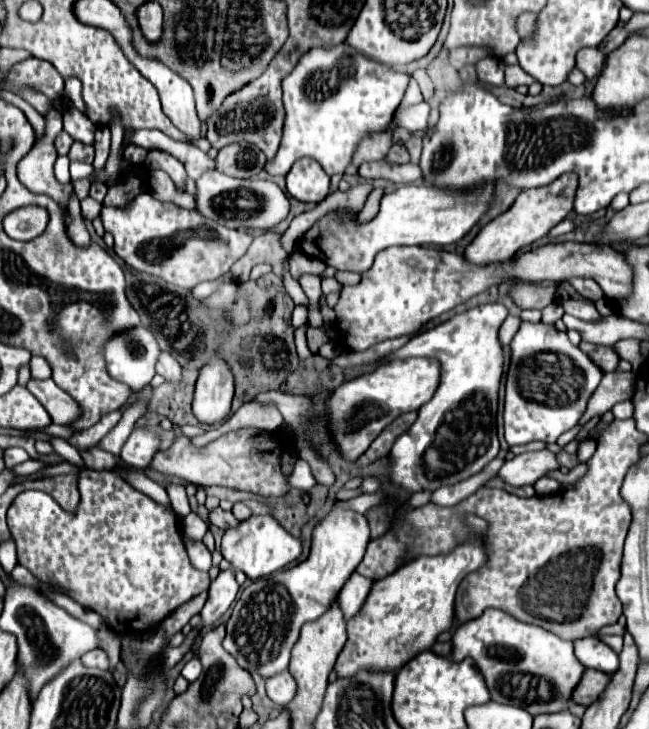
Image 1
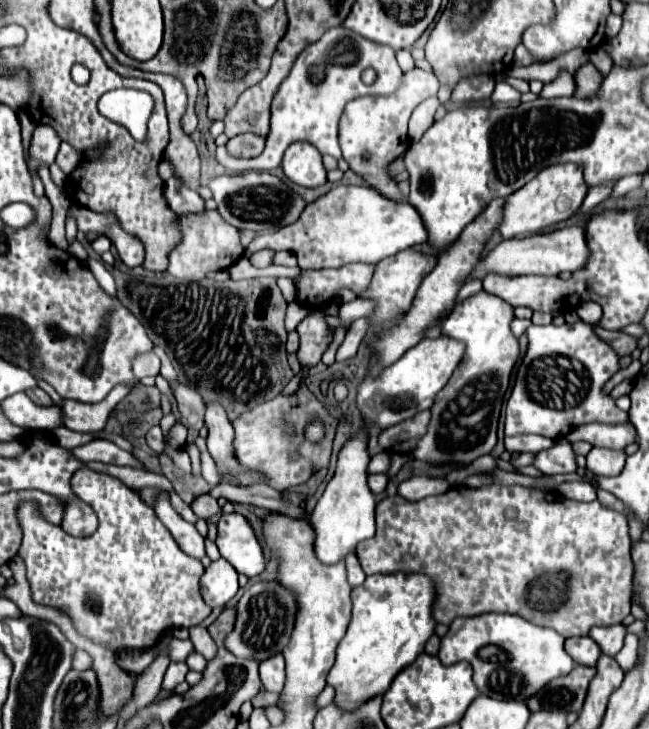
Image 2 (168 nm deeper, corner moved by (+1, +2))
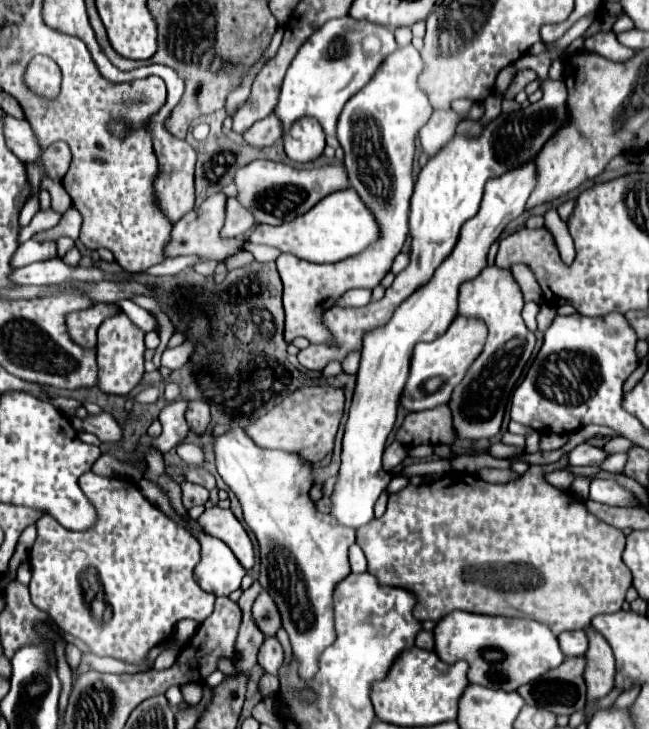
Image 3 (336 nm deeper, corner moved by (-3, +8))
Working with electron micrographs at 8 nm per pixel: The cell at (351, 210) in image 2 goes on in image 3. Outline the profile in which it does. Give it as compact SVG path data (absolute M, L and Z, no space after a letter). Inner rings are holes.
M353 187L339 189L325 199L321 199L311 211L305 215L299 215L293 223L269 227L269 225L257 225L253 233L249 235L251 243L271 245L281 249L283 253L293 253L299 259L311 261L311 263L337 263L347 257L359 255L365 251L371 243L381 239L381 227L371 213L371 209L361 201L357 191Z

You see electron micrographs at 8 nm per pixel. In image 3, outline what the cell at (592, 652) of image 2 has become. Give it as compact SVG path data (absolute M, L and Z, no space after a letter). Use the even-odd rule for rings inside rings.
M565 631L559 635L559 643L561 643L561 651L565 651L567 657L585 655L589 647L589 639L585 631Z

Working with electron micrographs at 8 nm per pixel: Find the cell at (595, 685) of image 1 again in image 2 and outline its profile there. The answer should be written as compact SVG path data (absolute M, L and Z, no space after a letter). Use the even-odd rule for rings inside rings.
M577 665L569 675L549 681L549 685L545 685L545 689L537 693L537 697L529 697L529 701L525 703L531 711L547 709L547 711L579 713L593 675L595 675L593 667Z

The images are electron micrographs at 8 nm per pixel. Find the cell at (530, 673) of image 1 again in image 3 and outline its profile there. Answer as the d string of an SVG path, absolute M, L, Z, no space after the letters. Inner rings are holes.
M453 611L437 623L435 653L445 663L465 659L469 663L471 683L503 691L517 691L521 685L539 679L545 671L565 661L557 635L545 623L519 617L475 615L467 611Z

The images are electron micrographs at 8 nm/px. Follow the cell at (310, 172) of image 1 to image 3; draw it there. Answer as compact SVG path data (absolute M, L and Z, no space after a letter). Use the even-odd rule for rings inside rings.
M299 119L285 135L285 153L291 161L311 163L323 155L325 133L315 119Z

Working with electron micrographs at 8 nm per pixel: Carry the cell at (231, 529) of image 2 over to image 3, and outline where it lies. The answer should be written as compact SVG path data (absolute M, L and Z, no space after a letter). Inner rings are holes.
M221 507L205 509L205 513L197 521L201 523L207 535L221 539L235 553L235 557L247 571L255 565L253 543L231 509L221 509Z

